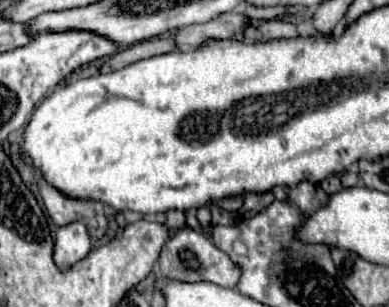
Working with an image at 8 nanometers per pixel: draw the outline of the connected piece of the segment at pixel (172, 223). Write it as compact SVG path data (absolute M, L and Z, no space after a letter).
M167 211L165 213L165 225L171 229L183 229L185 227L185 213L181 211Z

